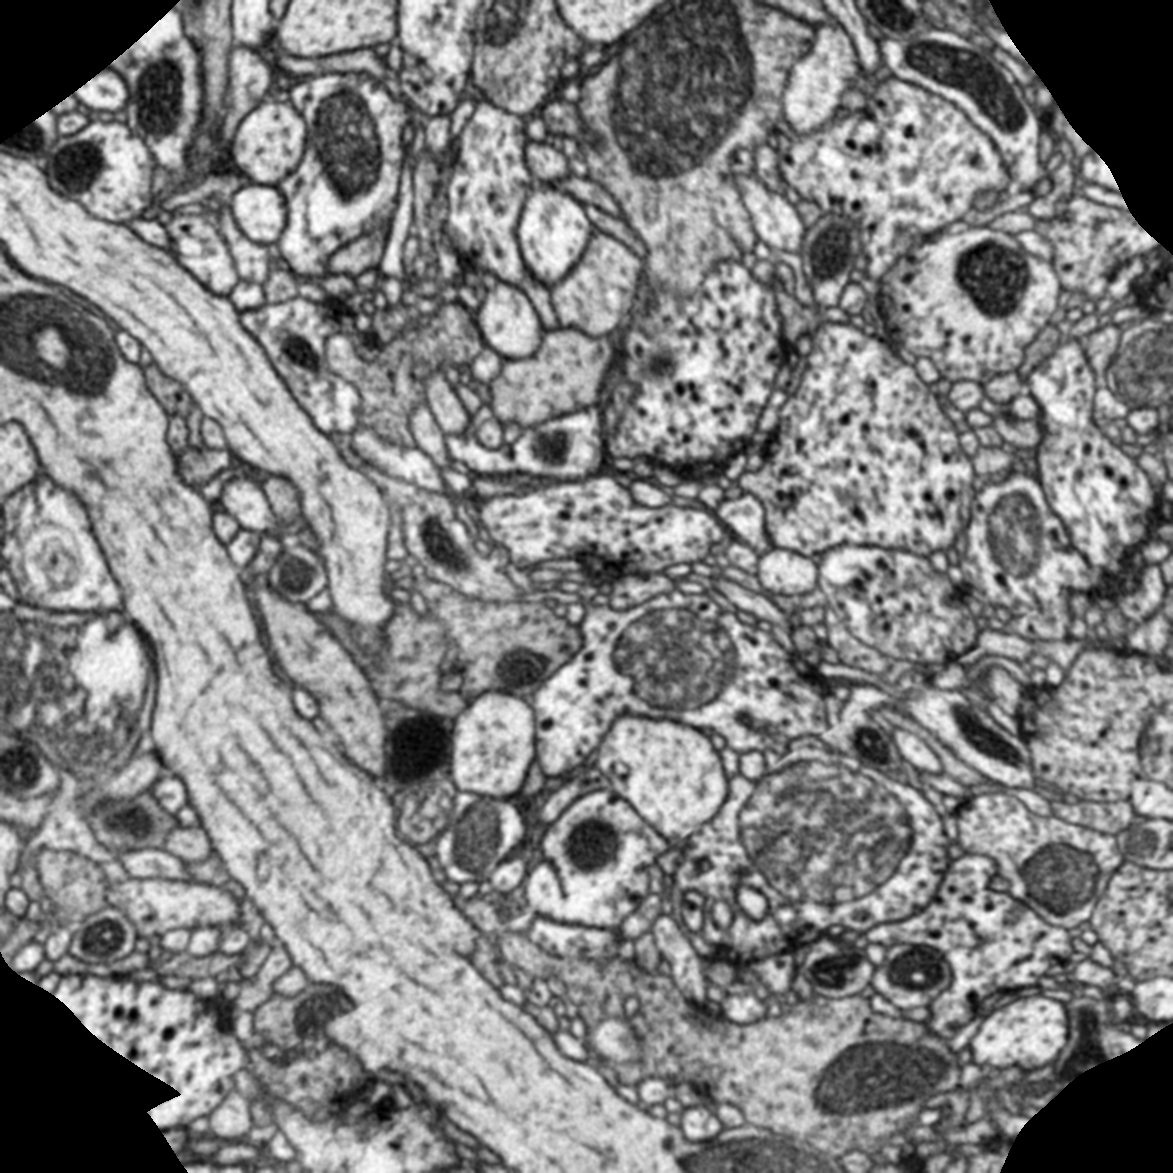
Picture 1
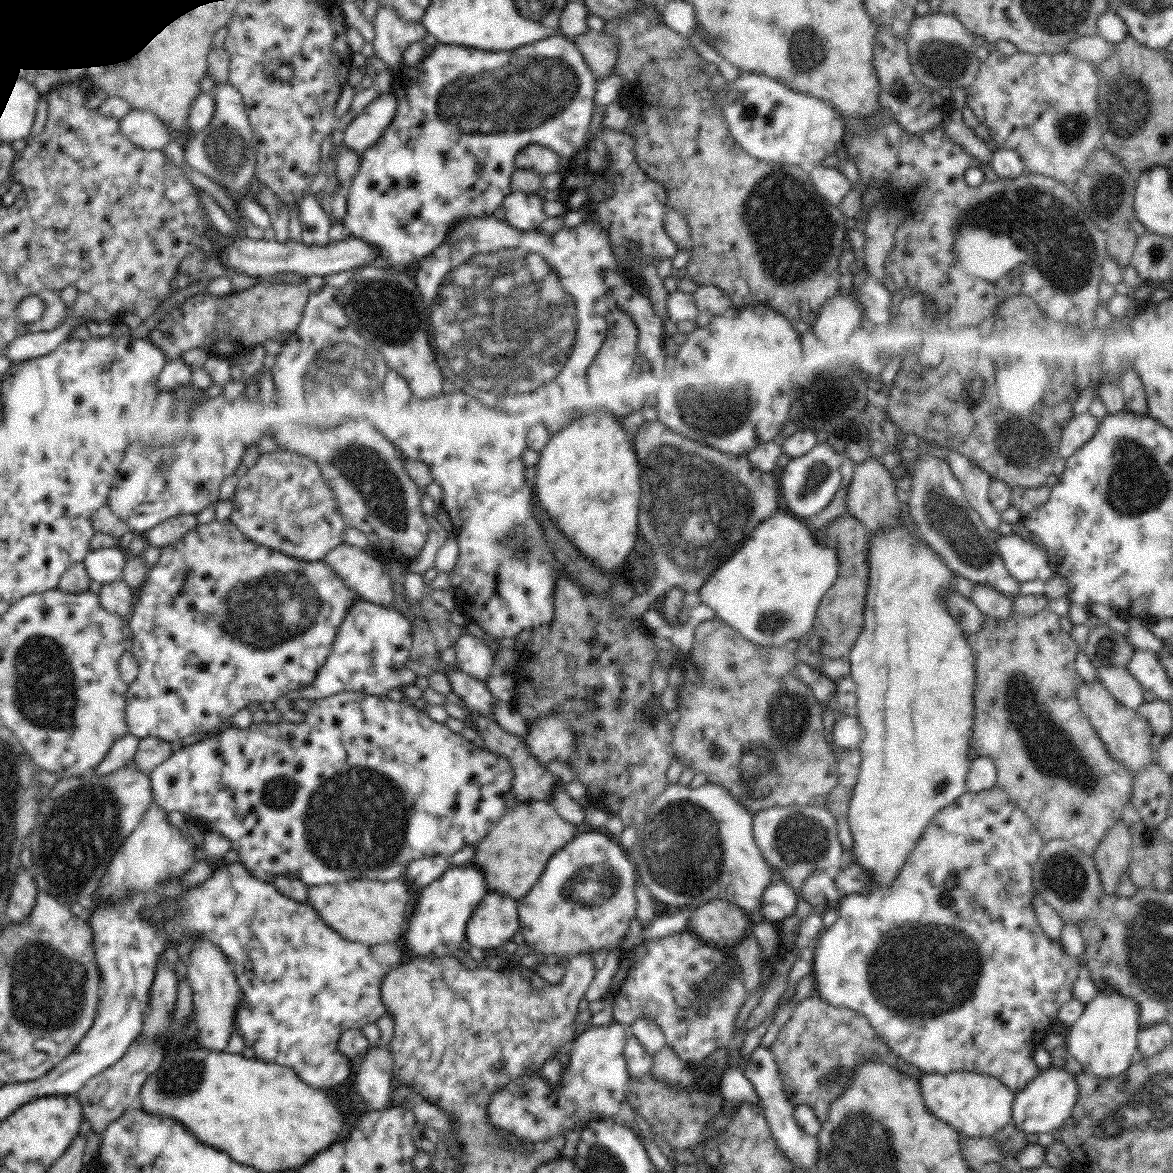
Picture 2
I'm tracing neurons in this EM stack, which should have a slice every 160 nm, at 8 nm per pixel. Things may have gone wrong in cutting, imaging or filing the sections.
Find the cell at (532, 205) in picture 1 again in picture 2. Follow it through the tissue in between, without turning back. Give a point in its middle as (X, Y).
(436, 929)

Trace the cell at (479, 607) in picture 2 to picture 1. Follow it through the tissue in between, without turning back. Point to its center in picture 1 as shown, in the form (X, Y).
(680, 656)

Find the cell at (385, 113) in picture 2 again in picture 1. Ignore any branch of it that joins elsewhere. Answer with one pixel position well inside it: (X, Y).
(1060, 865)

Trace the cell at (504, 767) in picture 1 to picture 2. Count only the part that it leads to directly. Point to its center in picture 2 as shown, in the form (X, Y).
(767, 591)

